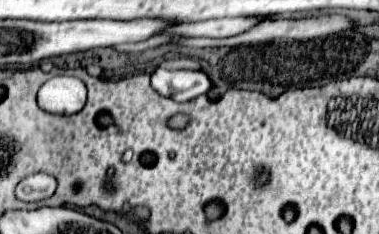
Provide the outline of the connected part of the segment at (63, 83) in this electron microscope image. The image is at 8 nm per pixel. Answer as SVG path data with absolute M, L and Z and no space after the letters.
M53 76L39 90L39 106L51 114L75 114L85 106L87 88L75 76Z

